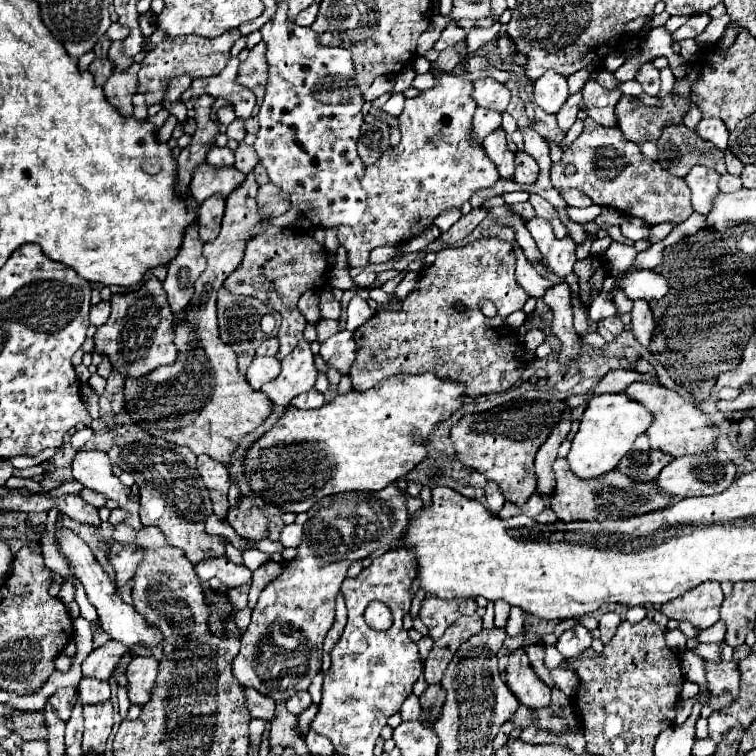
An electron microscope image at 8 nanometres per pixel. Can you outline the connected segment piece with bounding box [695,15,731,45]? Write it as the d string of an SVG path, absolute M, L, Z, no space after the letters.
M723 15L719 19L713 19L711 25L707 25L707 29L703 31L703 35L699 39L695 39L699 45L713 45L719 41L719 37L725 33L727 29L727 23L729 23L729 15Z

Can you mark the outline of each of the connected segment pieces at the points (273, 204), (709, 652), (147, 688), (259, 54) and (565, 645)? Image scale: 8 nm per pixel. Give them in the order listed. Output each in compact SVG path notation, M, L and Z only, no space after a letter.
M271 183L259 187L257 205L259 205L259 211L261 211L263 219L279 217L279 215L283 215L285 211L291 209L291 205L287 203L287 199L283 199L283 197L279 195L279 189L273 187Z
M711 643L711 645L697 645L693 649L695 655L703 657L703 659L709 659L709 661L721 661L721 651L719 651L719 643Z
M135 655L127 667L129 681L129 699L135 705L143 705L151 697L151 689L157 677L159 661L155 657L139 657Z
M259 42L249 51L249 55L239 65L239 83L253 89L257 85L265 85L268 75L268 65L265 57L266 45Z
M577 623L573 629L567 629L555 643L555 647L559 649L559 653L567 659L577 657L583 649L587 649L591 645L593 637L591 631L585 629L581 623Z

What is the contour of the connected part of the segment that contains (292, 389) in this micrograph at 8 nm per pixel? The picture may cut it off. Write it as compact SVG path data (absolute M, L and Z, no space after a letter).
M303 339L291 351L283 361L281 361L281 373L277 379L265 383L261 391L277 405L287 407L297 395L311 391L315 385L317 377L317 367L313 363L313 351L309 343Z

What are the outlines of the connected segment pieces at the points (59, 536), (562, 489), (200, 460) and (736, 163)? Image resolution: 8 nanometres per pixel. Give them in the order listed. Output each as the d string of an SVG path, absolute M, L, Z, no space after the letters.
M67 527L55 529L55 543L57 543L57 547L59 547L59 553L67 559L71 571L73 571L73 573L77 575L77 579L83 583L89 601L95 605L95 609L97 609L97 613L99 613L103 631L109 633L111 639L115 639L115 641L127 645L129 649L133 649L135 645L141 645L141 647L157 647L157 645L163 643L163 633L161 633L157 627L149 625L149 623L143 619L143 615L139 615L139 613L135 611L133 605L125 605L125 603L121 601L121 597L115 595L117 591L115 591L115 587L113 587L111 579L105 575L105 571L103 571L101 565L95 561L95 557L93 557L93 553L91 553L91 549L87 547L87 543L85 543L75 531L71 531L71 529L67 529Z
M557 459L553 463L555 471L555 491L549 497L551 509L561 521L593 521L593 519L617 519L627 515L641 515L651 509L667 507L671 499L659 495L655 491L655 483L635 483L633 479L625 479L617 471L611 475L603 475L603 479L575 479L567 467L565 459Z
M199 455L197 457L197 471L209 491L219 491L223 495L229 491L229 475L221 463L213 461L207 455Z
M725 149L725 163L727 163L727 171L729 171L731 175L739 175L741 169L743 169L743 163L741 163L729 149Z

